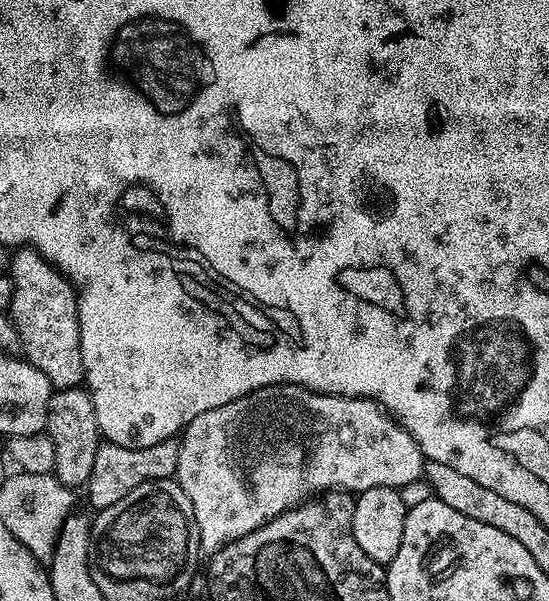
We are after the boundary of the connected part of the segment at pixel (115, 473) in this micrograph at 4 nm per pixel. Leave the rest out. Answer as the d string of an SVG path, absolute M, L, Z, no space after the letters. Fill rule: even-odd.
M171 437L160 439L156 445L147 447L121 447L109 441L99 442L96 459L92 461L92 473L86 482L84 494L90 498L95 512L100 512L108 505L116 505L120 497L128 497L136 485L149 479L174 479L178 473L179 440Z

